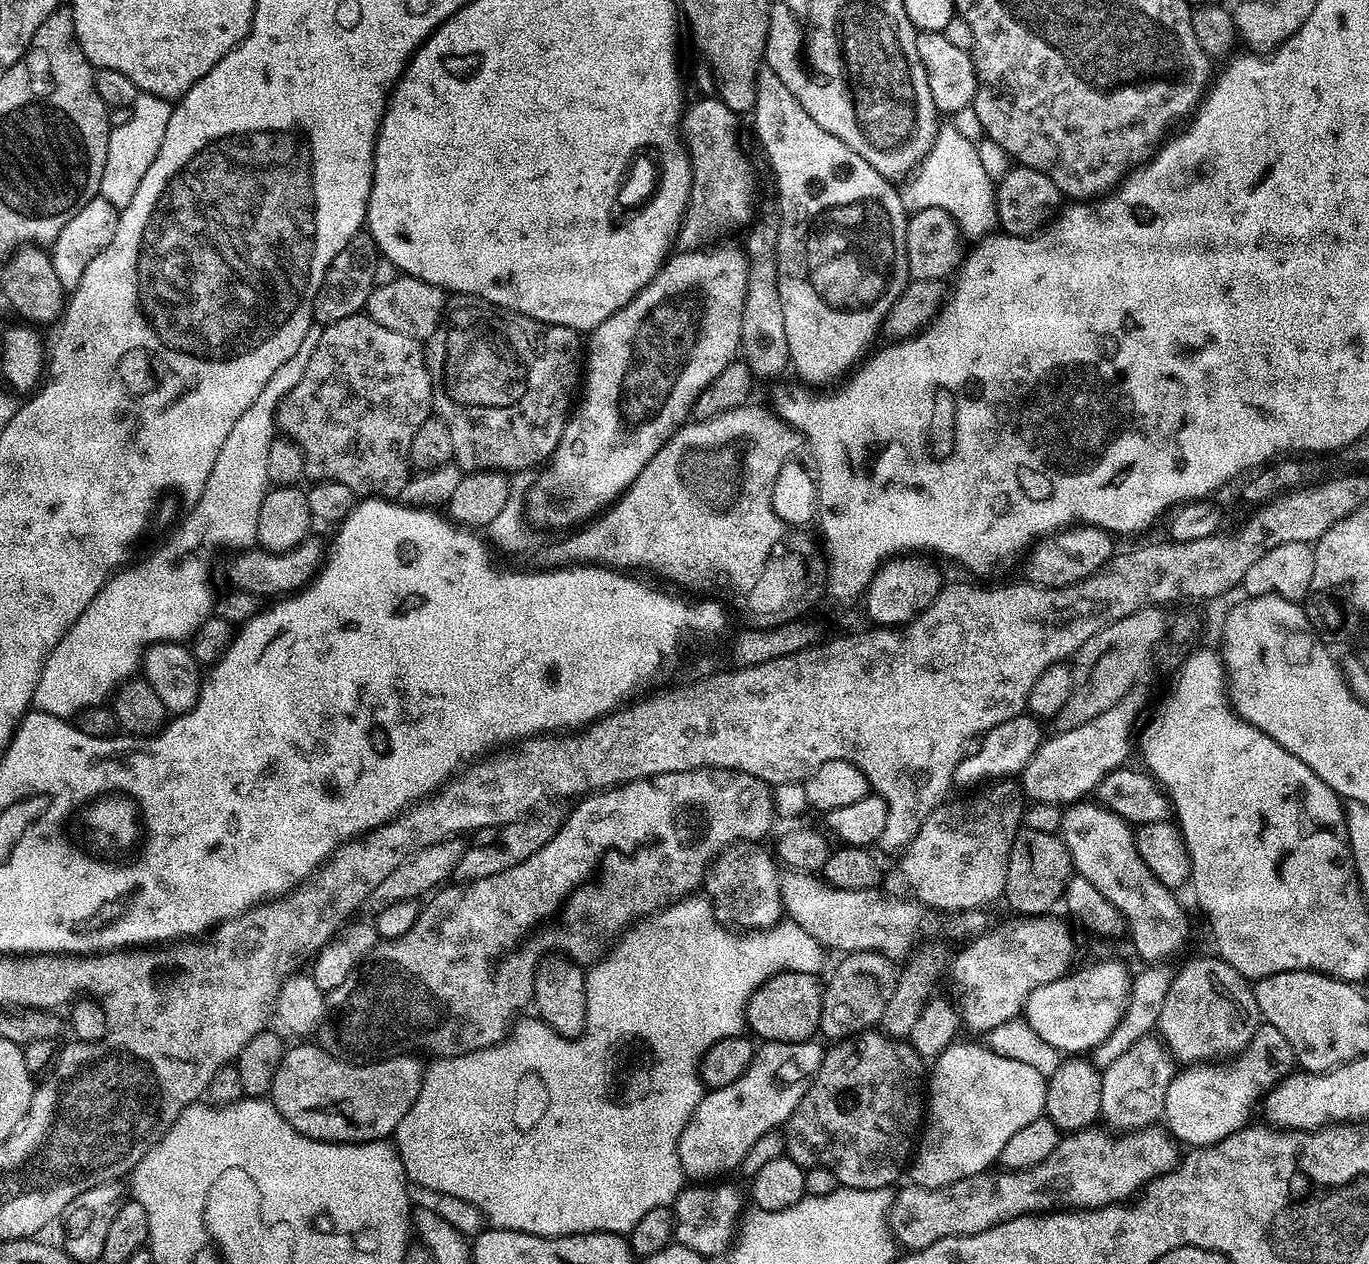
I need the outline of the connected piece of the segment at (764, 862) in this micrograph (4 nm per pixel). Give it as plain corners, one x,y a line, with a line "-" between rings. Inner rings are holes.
764,852
731,856
719,859
706,877
706,896
712,902
717,922
729,930
739,930
744,934
770,929
781,923
785,911
780,893
782,876
776,873
777,861

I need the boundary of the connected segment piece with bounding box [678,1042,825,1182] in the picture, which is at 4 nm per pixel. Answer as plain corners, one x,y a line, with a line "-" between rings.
764,1042
753,1051
750,1066
742,1078
734,1078
730,1086
705,1091
678,1142
685,1177
692,1182
704,1182
709,1178
723,1177
720,1176
723,1172
732,1172
735,1168
737,1171
746,1154
750,1154
750,1146
754,1146
762,1134
787,1125
798,1102
802,1102
812,1080
824,1065
824,1053
825,1049
819,1048
816,1042

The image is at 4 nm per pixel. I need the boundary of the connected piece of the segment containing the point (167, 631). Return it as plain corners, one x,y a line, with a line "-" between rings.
257,400
254,401
250,410
246,410
238,422
234,422
234,430
226,434
226,442
214,462
214,470
206,482
206,490
198,506
194,506
194,510
179,521
175,531
159,545
161,548
145,564
133,563
109,576
102,590
98,590
94,602
82,610
78,622
70,626
62,642
58,642
58,646
54,646
51,654
44,659
42,678
38,678
32,699
39,711
51,716
72,718
75,712
92,708
99,700
107,701
117,682
131,677
135,673
132,671
141,667
144,648
150,644
159,644
162,640
187,641
192,633
200,629
202,622
208,620
212,613
214,593
208,585
208,564
200,559
215,544
230,544
242,550
256,544
258,510
270,484
266,474
266,457
270,455
270,442
277,436
276,416
264,416
264,410
258,406

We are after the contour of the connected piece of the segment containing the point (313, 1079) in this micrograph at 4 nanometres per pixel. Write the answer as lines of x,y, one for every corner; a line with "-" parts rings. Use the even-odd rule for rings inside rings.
312,1042
289,1047
278,1066
278,1074
274,1074
270,1099
282,1118
311,1140
325,1140
331,1144
388,1140
418,1098
425,1065
420,1065
415,1055
375,1062
349,1062
308,1043

